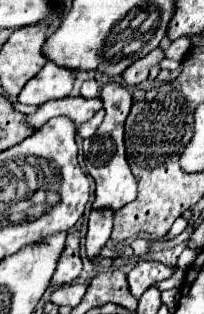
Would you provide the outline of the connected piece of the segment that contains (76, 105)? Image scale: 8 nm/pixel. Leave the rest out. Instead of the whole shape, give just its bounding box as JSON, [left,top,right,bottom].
[27,95,103,127]

